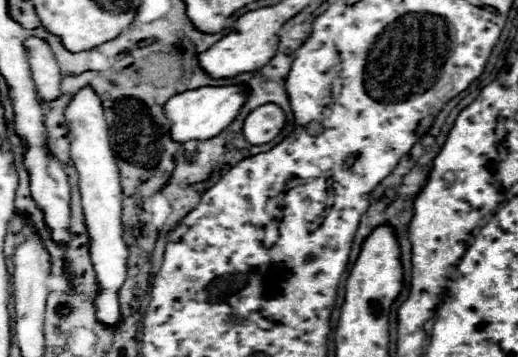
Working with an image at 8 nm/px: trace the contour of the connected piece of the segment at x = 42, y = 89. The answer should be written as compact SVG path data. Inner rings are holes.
M34 36L26 38L24 46L26 46L26 56L28 56L28 62L32 68L32 78L34 78L38 96L44 102L52 102L52 100L60 98L62 96L62 92L60 92L62 74L60 74L60 66L56 62L50 46L44 40L34 38Z

